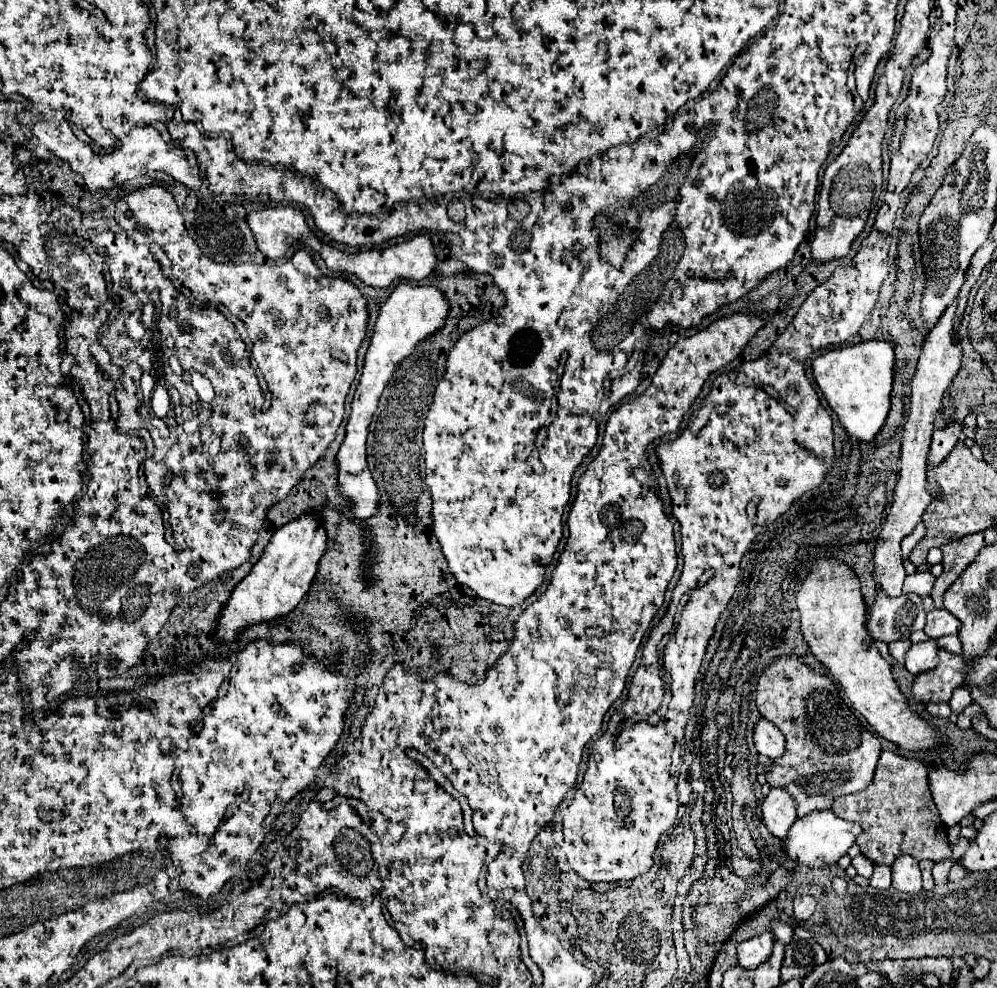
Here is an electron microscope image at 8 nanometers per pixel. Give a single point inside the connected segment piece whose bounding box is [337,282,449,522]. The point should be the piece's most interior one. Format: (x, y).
(412, 312)

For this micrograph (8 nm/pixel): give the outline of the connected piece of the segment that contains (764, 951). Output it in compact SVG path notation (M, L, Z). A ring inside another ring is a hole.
M763 932L759 936L753 936L737 946L737 958L739 966L743 968L755 968L763 964L771 956L771 948L775 944L773 932Z

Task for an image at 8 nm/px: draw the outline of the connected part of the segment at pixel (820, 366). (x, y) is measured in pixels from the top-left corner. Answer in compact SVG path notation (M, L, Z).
M867 340L849 348L829 350L813 360L813 376L827 404L839 416L849 436L857 436L865 442L873 440L887 420L895 376L893 372L895 348L881 340Z

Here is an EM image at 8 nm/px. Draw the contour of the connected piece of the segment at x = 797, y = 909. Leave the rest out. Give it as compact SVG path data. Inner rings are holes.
M797 896L793 900L793 916L795 920L807 920L815 912L815 898L813 896Z

